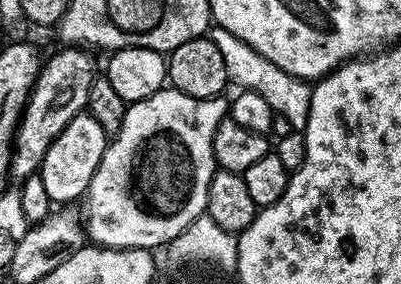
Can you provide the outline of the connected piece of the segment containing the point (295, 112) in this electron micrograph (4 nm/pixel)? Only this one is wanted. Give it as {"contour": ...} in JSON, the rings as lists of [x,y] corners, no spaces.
{"contour":[[[215,24],[209,30],[208,36],[212,43],[216,43],[216,47],[220,47],[220,55],[224,55],[227,78],[233,84],[235,81],[239,90],[256,91],[258,95],[267,100],[268,107],[272,107],[275,113],[286,116],[296,131],[305,130],[310,114],[310,95],[312,92],[309,80],[276,67],[276,63],[272,63],[272,59],[264,59],[264,55],[260,55],[248,43],[244,43],[239,37],[232,35],[232,31],[228,31],[224,27]]]}

